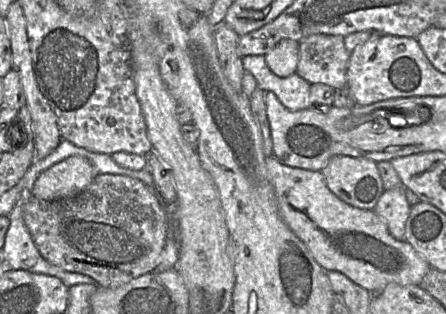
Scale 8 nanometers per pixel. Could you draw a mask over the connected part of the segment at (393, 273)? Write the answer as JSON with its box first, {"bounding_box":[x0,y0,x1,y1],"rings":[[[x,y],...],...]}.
{"bounding_box":[265,155,430,294],"rings":[[[273,155],[267,156],[265,165],[273,185],[278,212],[283,222],[307,246],[315,261],[326,271],[344,274],[371,294],[378,293],[389,284],[420,286],[430,265],[404,239],[395,239],[387,225],[374,210],[353,207],[335,196],[327,187],[321,171],[290,167]]]}

